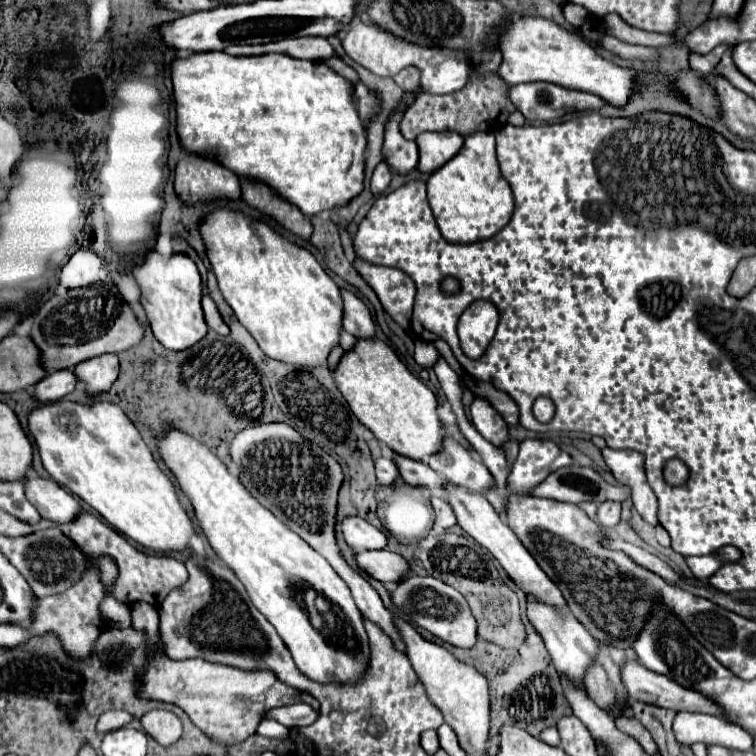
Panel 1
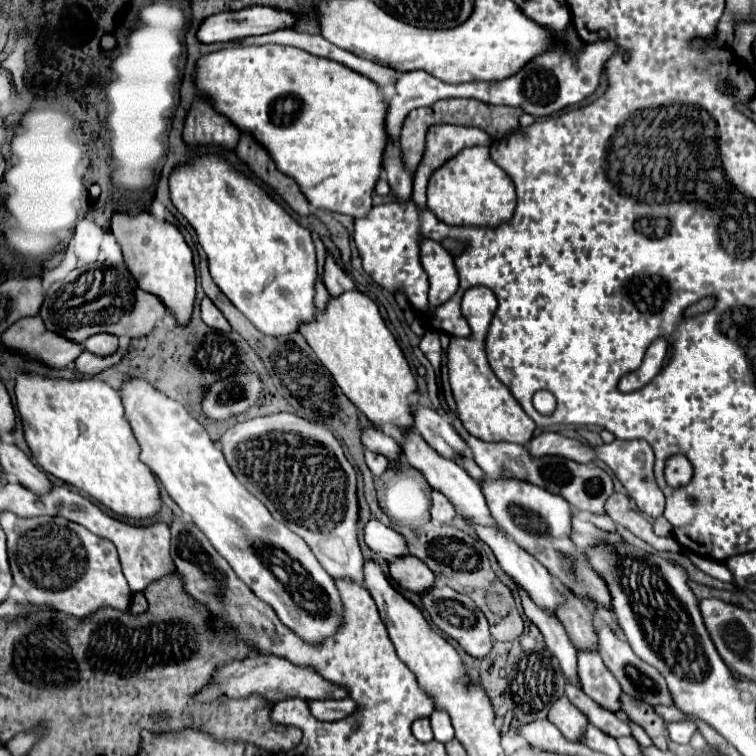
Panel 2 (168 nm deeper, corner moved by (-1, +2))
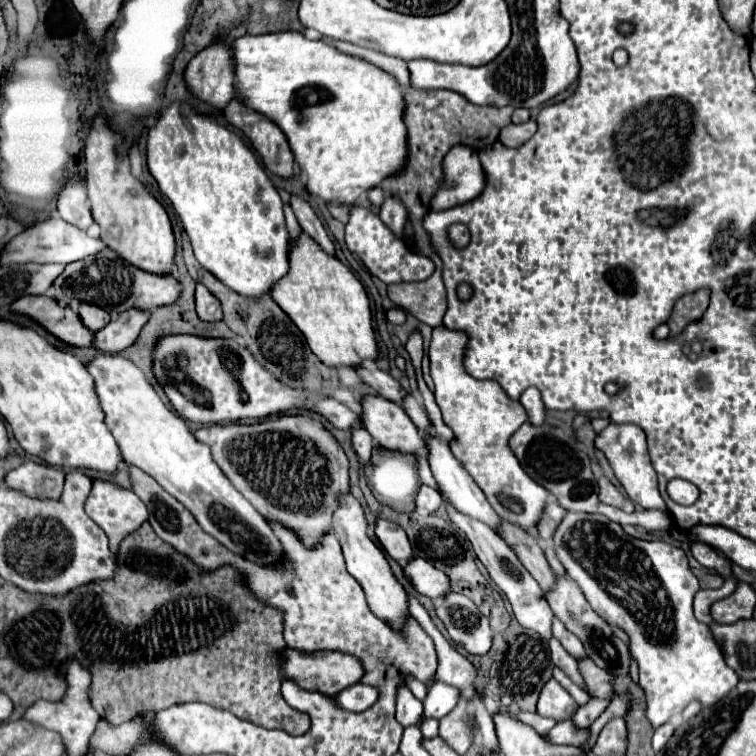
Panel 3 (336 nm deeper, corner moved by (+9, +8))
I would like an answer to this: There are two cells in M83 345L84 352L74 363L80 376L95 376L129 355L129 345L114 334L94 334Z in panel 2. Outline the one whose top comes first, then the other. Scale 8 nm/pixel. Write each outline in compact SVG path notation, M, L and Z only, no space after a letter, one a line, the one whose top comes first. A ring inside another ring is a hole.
M107 333L94 334L83 343L86 351L91 352L92 355L96 354L104 357L115 354L120 344L121 338Z
M127 343L120 344L115 354L110 354L107 357L92 355L91 352L84 349L84 352L78 356L74 364L80 376L95 376L110 366L117 364L117 362L126 359L127 355L129 355L129 345Z

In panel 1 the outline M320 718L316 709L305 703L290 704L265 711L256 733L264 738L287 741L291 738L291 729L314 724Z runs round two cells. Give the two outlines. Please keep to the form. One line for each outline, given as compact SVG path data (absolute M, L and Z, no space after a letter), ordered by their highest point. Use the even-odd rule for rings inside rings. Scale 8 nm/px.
M297 703L271 708L270 711L265 711L262 720L279 722L291 730L294 727L300 728L314 724L319 718L320 714L316 709L310 708L305 703Z
M262 720L256 729L256 733L263 734L264 738L274 740L287 741L291 738L291 730L273 720Z

